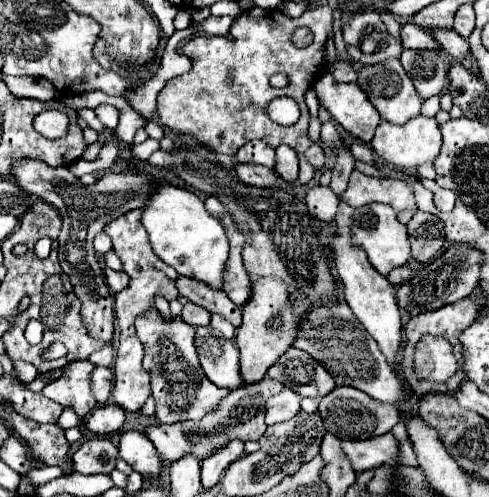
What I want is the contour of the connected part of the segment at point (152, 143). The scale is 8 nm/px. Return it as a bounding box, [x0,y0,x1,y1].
[133,139,159,161]

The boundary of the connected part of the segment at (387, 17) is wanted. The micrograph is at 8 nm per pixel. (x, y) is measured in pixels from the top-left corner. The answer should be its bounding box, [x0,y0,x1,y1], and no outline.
[381,11,401,41]

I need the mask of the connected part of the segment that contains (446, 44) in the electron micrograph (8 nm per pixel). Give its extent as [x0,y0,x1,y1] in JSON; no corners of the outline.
[431,31,471,61]

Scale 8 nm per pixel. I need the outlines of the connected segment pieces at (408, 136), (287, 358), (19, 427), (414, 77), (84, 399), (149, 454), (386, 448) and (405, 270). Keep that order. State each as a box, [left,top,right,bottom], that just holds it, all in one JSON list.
[[371,115,441,171],[267,347,335,397],[5,403,73,475],[401,51,447,99],[43,361,97,419],[119,431,163,479],[341,433,397,473],[387,265,413,285]]

